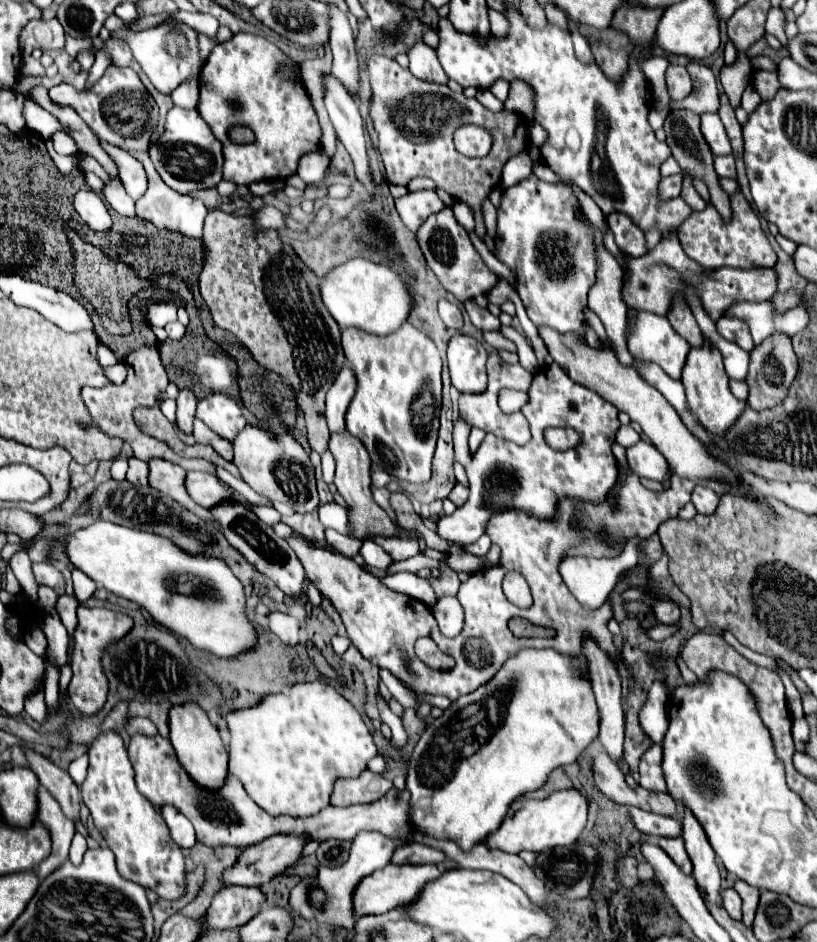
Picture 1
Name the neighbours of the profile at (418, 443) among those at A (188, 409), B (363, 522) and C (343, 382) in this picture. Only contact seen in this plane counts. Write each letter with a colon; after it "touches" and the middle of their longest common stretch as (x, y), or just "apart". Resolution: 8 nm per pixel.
A: apart
B: touches (362, 443)
C: touches (353, 393)

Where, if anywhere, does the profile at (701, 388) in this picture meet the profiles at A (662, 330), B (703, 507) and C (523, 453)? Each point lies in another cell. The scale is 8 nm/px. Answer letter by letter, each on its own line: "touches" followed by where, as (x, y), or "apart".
A: touches (685, 363)
B: apart
C: apart

